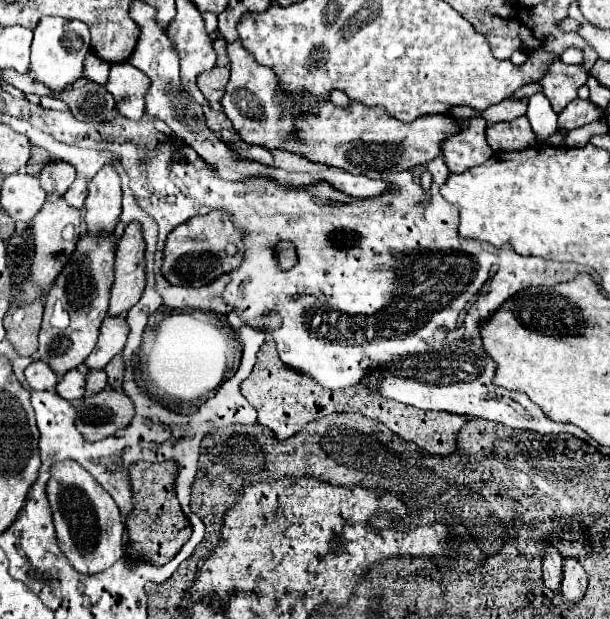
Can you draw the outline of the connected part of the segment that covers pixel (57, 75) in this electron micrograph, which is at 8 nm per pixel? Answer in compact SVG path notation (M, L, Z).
M45 16L39 20L37 28L33 30L33 44L31 44L31 76L51 90L63 90L63 86L73 84L83 74L83 58L89 46L89 28L81 20L67 20L59 16Z

